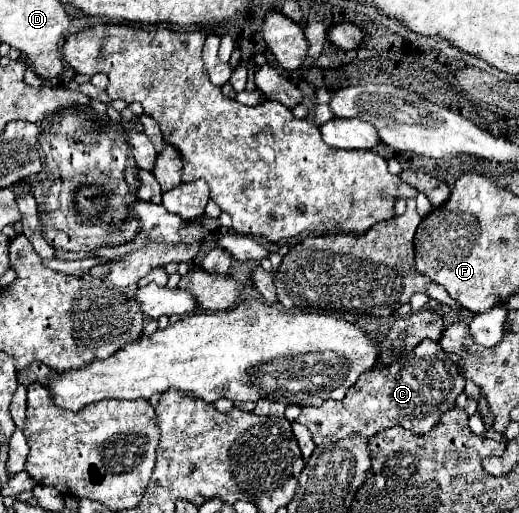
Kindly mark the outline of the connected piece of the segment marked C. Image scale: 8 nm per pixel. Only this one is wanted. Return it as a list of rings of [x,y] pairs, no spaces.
[[[423,340],[409,356],[385,368],[373,368],[347,390],[341,402],[325,400],[319,408],[305,406],[297,422],[309,428],[315,444],[327,444],[363,434],[371,438],[391,426],[403,426],[417,434],[427,434],[441,414],[455,408],[455,398],[463,392],[465,378],[445,356],[439,342]]]

